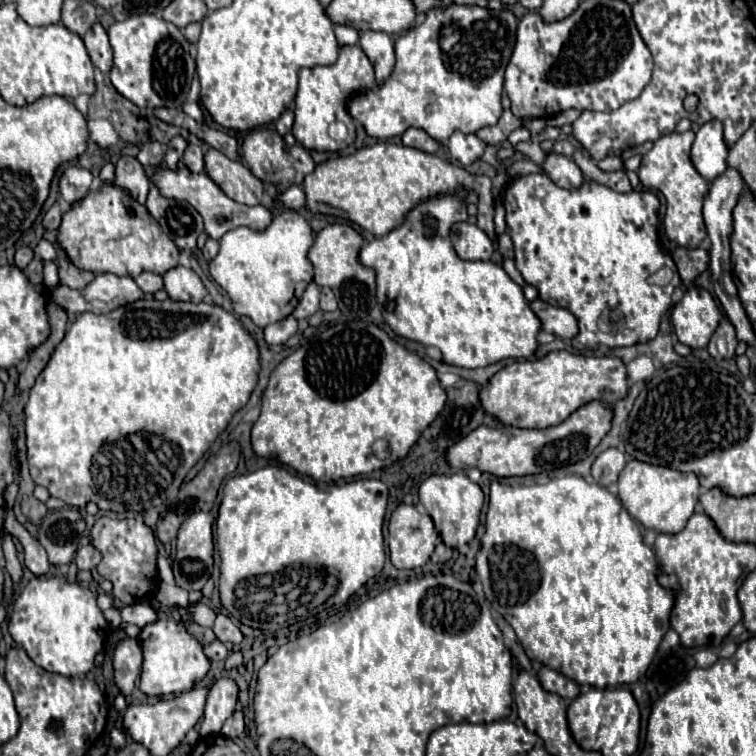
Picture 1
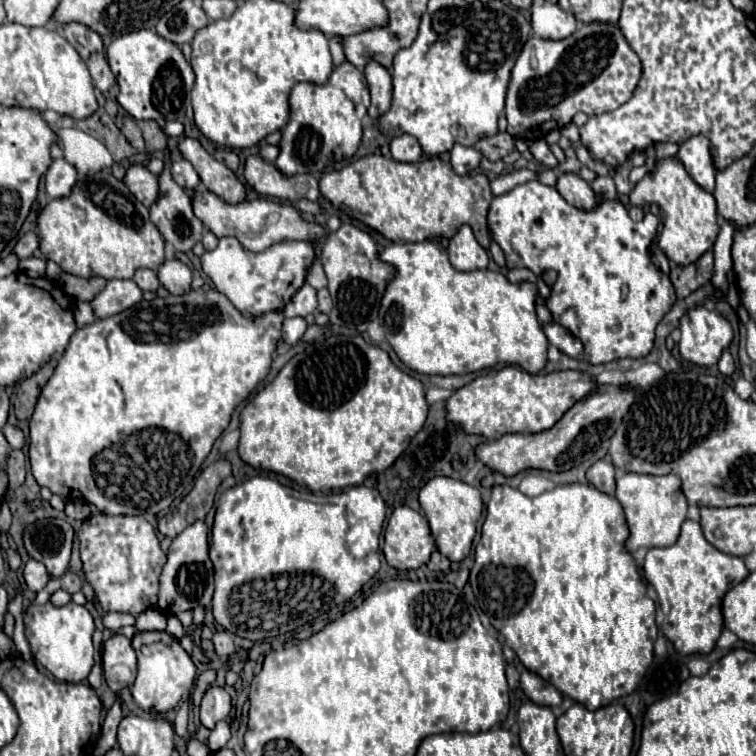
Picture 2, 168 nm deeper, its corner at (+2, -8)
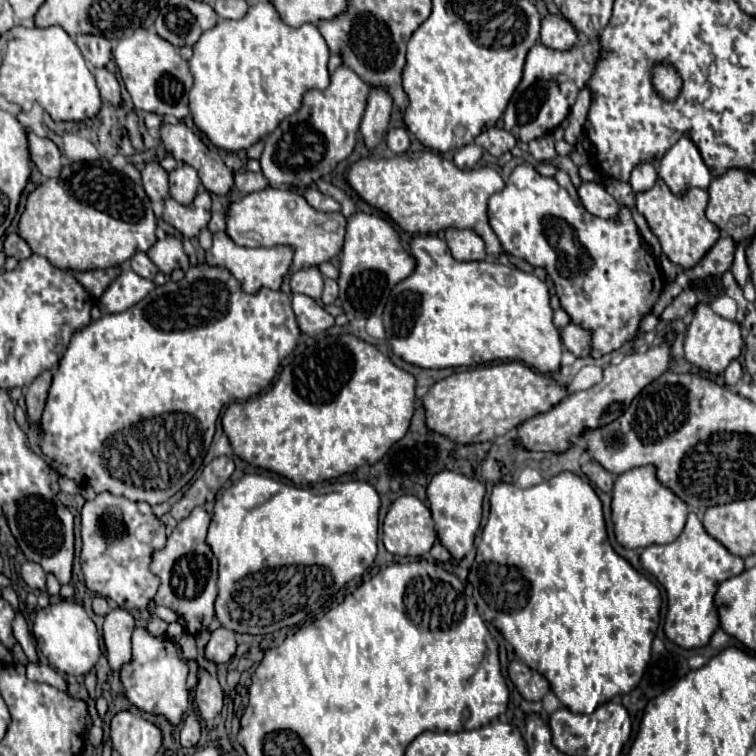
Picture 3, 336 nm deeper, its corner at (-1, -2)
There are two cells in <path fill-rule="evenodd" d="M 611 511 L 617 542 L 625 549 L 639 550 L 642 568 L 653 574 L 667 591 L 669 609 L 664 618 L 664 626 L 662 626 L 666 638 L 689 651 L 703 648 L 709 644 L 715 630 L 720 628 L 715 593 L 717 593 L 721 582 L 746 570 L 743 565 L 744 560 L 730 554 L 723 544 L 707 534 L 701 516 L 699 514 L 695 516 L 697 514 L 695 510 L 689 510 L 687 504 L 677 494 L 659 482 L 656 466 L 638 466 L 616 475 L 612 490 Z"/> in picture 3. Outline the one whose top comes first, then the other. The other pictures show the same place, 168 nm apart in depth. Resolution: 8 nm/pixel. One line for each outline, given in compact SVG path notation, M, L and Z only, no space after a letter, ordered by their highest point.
M652 465L638 466L616 475L611 511L617 542L625 549L635 550L676 540L684 530L689 513L687 504L659 482L656 466Z
M689 510L683 532L667 544L652 544L640 552L640 565L653 574L667 591L667 615L663 630L668 640L686 650L696 650L709 644L711 636L720 628L715 593L719 584L745 571L743 559L730 554L718 540L709 536L703 527L701 516Z

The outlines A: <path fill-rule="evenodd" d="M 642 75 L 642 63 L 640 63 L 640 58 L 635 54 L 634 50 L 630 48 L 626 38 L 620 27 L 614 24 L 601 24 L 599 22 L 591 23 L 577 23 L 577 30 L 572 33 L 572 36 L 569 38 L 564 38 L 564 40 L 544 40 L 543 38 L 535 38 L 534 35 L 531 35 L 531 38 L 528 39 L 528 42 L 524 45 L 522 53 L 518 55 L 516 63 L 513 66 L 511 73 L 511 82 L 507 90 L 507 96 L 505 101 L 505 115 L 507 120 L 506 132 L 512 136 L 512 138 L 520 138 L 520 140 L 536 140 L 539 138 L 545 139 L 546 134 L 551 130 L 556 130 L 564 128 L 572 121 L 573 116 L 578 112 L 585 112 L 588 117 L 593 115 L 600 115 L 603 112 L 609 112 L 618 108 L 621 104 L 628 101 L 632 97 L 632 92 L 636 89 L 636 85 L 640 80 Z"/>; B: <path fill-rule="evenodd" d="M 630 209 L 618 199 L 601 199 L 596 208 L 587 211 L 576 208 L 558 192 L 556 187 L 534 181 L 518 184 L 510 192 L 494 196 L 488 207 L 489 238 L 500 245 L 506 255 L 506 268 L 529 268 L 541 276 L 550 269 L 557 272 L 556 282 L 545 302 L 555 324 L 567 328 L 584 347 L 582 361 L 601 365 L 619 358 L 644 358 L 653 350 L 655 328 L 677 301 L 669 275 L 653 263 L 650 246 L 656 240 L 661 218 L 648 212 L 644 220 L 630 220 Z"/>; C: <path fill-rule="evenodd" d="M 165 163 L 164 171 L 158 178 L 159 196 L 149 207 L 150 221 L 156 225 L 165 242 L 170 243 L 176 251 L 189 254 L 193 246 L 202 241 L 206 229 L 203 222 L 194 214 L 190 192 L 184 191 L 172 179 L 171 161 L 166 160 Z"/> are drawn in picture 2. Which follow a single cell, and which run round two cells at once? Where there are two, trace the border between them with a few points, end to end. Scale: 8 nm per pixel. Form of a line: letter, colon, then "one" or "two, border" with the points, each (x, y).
A: one
B: one
C: one

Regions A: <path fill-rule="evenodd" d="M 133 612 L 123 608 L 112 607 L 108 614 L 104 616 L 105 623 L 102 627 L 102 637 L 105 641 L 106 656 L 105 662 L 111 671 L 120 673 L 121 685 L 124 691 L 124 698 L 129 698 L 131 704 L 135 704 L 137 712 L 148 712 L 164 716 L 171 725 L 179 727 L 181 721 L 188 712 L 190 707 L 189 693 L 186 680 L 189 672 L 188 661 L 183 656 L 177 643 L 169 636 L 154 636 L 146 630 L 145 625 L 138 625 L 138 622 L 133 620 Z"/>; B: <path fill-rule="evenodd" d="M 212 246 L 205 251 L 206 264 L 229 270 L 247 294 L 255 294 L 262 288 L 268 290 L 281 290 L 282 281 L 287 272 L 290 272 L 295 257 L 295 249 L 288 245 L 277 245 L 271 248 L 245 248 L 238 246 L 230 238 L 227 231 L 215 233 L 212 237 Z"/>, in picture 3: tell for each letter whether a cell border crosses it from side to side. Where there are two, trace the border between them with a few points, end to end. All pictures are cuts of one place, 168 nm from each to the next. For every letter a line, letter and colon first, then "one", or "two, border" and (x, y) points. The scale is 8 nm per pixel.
A: two, border (138, 625), (131, 635), (130, 660), (119, 670), (120, 672)
B: one

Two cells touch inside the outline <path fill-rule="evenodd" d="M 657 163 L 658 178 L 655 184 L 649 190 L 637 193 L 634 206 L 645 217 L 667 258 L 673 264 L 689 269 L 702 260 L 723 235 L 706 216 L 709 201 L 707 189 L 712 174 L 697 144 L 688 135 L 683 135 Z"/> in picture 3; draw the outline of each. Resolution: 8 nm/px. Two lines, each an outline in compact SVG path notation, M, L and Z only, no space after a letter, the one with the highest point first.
M683 135L657 163L658 177L665 181L673 194L683 194L688 188L706 190L712 181L710 168L688 135Z
M658 177L655 184L645 192L638 192L634 206L645 217L653 234L667 258L677 266L685 269L692 268L715 242L722 237L723 232L706 216L709 193L701 188L688 188L683 194L673 194L665 181Z

